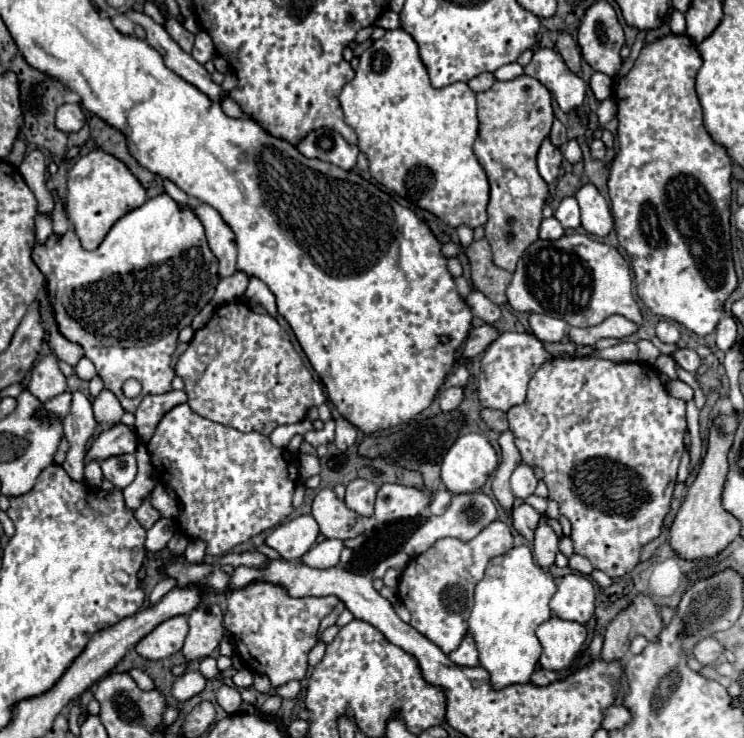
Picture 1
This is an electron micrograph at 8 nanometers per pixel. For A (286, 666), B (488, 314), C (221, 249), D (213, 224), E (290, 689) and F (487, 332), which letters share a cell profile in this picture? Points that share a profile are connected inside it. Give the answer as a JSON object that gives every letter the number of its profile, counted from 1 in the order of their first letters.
{"A":1,"B":2,"C":3,"D":3,"E":4,"F":5}

